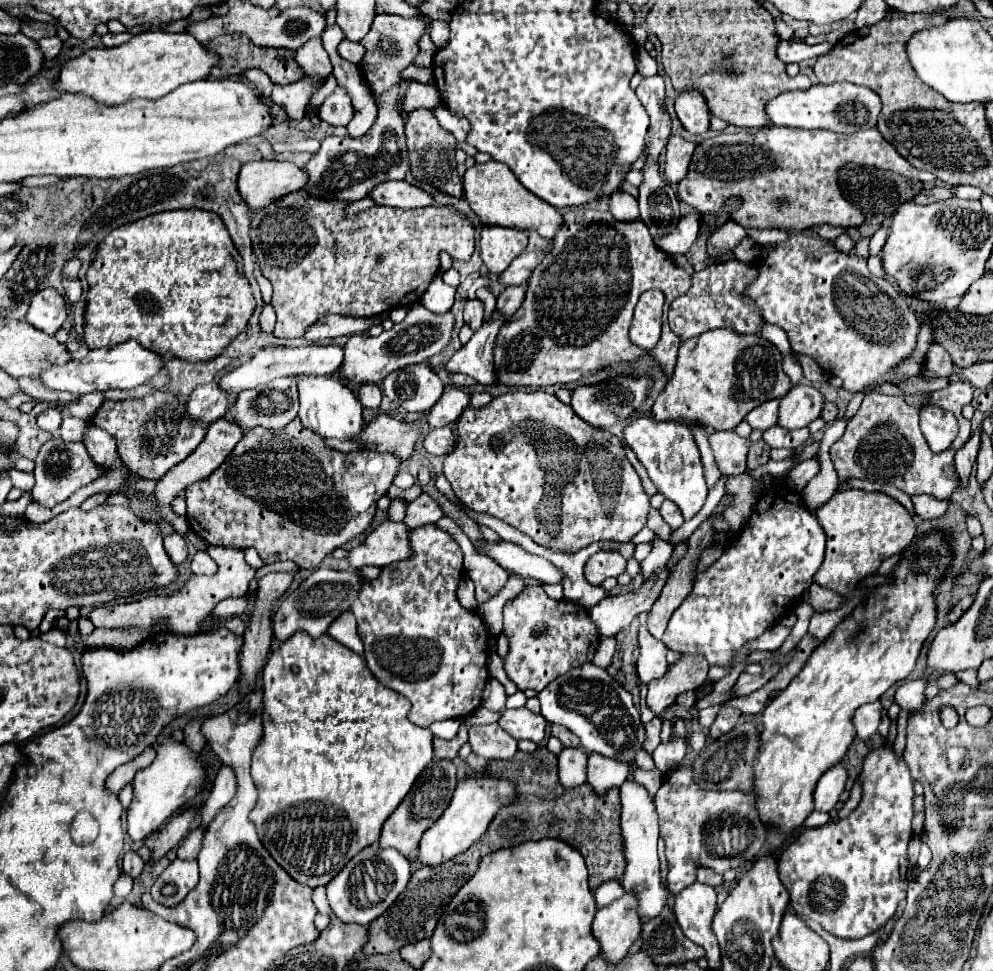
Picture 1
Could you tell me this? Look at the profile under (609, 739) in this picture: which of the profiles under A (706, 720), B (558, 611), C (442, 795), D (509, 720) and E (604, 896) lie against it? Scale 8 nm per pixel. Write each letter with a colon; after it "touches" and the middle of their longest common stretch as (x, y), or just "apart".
A: apart
B: touches (562, 674)
C: apart
D: touches (543, 717)
E: apart

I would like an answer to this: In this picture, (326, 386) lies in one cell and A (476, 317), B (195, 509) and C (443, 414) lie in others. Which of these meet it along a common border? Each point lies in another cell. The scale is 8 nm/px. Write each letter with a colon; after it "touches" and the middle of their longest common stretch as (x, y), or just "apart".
A: apart
B: touches (308, 428)
C: apart

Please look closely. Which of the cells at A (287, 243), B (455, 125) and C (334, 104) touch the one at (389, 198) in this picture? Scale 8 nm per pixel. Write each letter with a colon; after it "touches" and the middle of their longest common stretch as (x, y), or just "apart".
A: touches (403, 208)
B: apart
C: apart

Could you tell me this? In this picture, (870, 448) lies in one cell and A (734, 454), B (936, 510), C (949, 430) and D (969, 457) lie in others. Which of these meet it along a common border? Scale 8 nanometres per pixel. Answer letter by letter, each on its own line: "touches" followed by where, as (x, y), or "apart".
A: apart
B: touches (930, 496)
C: touches (923, 433)
D: touches (954, 460)

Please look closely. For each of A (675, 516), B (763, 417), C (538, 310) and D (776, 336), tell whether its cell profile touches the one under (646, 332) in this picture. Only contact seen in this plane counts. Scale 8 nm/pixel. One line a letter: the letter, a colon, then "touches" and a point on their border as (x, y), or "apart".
A: apart
B: apart
C: touches (634, 309)
D: apart

